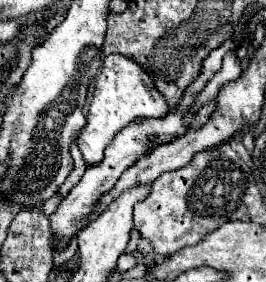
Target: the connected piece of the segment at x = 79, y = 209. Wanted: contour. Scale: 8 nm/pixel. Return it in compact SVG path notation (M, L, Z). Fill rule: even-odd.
M228 40L228 42L224 42L220 48L216 48L216 50L210 52L210 56L204 60L202 74L198 76L198 80L196 80L194 84L188 86L188 90L184 92L184 98L182 98L180 106L178 106L174 112L170 112L170 114L166 114L166 116L162 116L162 118L140 120L140 122L128 124L128 126L124 126L124 128L116 134L116 138L112 140L112 144L106 148L104 160L102 160L98 166L86 168L82 180L70 190L70 194L60 202L60 206L56 208L56 212L48 218L50 224L52 224L52 248L54 248L54 250L62 250L62 248L66 248L66 246L70 244L70 240L84 228L82 224L76 224L76 220L80 220L80 216L88 216L88 212L92 212L92 208L96 208L96 200L100 200L100 196L104 196L106 192L110 192L110 190L114 188L114 184L118 182L118 178L122 176L122 172L124 172L126 168L130 168L138 158L146 156L148 142L150 142L152 136L170 134L170 136L176 136L176 138L178 138L178 136L182 136L182 134L186 132L186 128L184 128L184 124L182 124L182 118L184 118L186 110L190 108L194 96L196 96L196 94L204 88L204 84L214 76L214 72L220 70L220 66L222 66L222 56L224 56L226 52L234 50L234 48L236 48L234 42Z

